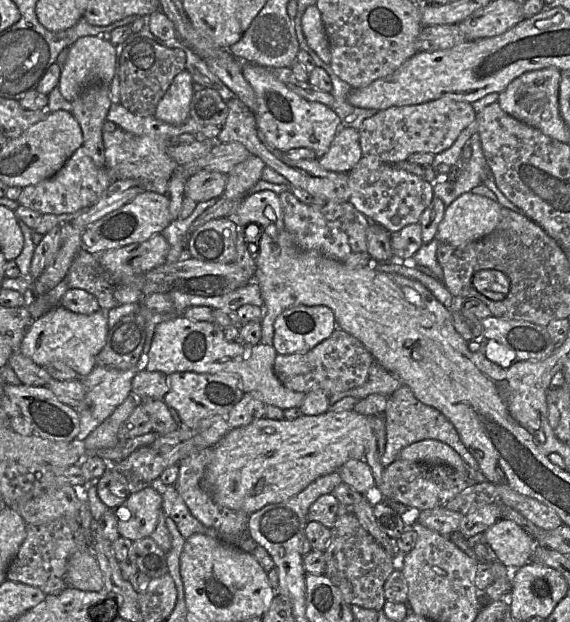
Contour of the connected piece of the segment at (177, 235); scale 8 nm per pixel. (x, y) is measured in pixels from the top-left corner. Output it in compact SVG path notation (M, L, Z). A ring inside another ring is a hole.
M216 199L206 202L197 203L194 212L187 218L180 217L173 220L161 234L170 245L169 252L166 257L166 263L174 263L188 255L188 234L191 224L202 213L210 209L215 204Z

